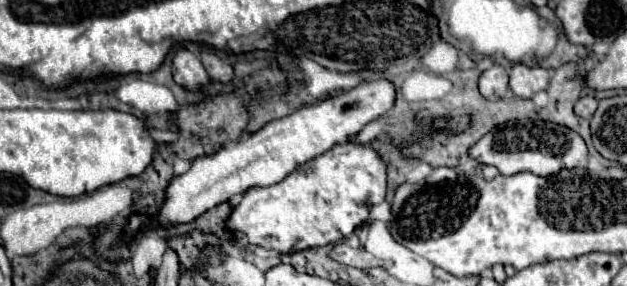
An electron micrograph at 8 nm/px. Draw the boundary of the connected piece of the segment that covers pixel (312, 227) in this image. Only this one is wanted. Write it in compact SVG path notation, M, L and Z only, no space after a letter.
M353 142L337 144L325 154L303 164L303 168L291 172L291 176L287 176L283 182L267 188L251 188L251 192L245 192L243 200L233 208L233 212L225 220L225 230L245 234L249 244L263 246L267 250L277 250L281 254L301 252L305 248L321 248L351 236L369 218L371 208L385 200L385 190L385 164L379 160L375 150L357 146Z

